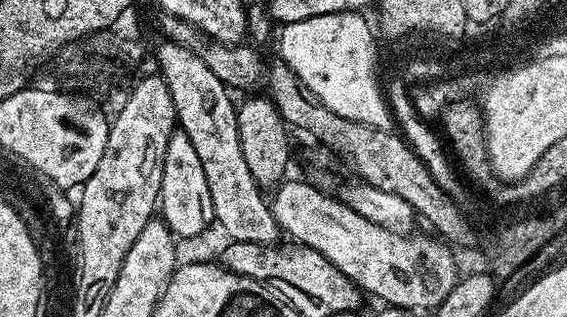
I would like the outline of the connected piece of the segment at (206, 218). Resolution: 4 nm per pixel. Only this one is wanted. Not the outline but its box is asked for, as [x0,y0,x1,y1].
[159,128,214,239]

